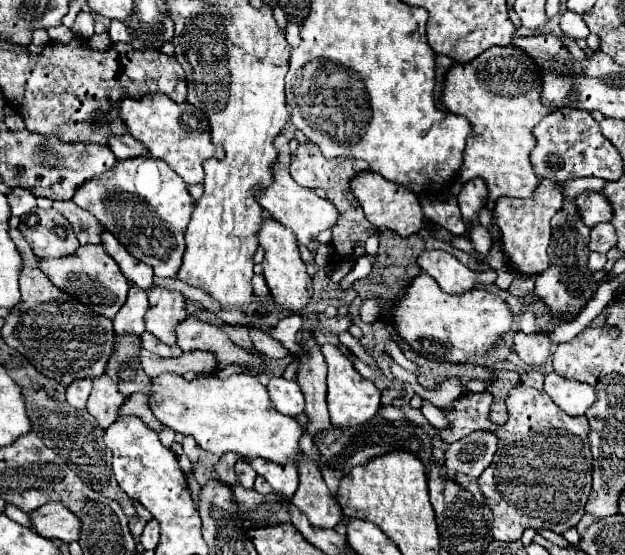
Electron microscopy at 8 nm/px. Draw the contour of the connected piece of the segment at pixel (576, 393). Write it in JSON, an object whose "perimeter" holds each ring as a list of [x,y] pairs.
{"perimeter":[[[551,372],[545,376],[545,392],[569,416],[583,416],[595,402],[595,388],[575,380],[565,380]]]}

